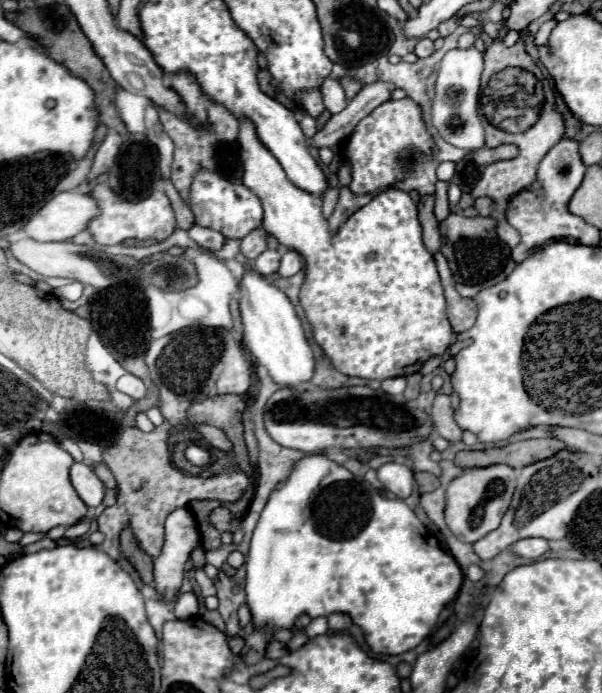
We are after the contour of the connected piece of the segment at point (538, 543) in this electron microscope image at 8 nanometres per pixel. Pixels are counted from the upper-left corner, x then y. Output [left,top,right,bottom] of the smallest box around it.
[510,538,548,560]

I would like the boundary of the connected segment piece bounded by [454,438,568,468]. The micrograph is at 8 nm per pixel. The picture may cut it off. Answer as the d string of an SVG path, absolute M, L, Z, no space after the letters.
M556 438L524 440L524 442L508 444L504 448L490 448L482 452L458 452L454 462L460 468L486 468L494 464L508 464L512 468L524 468L534 462L552 458L556 452L564 448L568 446Z

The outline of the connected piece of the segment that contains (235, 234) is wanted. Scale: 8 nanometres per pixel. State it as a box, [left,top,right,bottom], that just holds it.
[190,170,262,238]

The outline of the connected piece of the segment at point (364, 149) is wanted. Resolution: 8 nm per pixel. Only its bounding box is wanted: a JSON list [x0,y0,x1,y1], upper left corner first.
[340,98,436,196]

